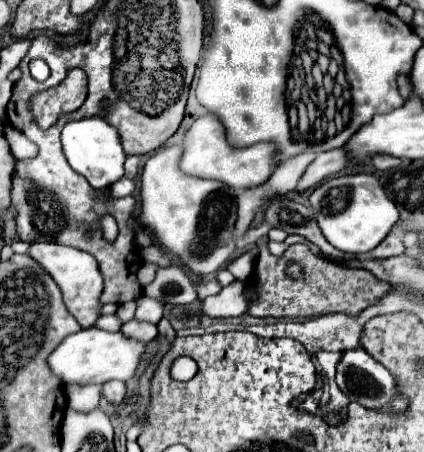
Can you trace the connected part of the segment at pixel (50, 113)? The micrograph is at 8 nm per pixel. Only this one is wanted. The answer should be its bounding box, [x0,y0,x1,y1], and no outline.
[32,70,86,128]

